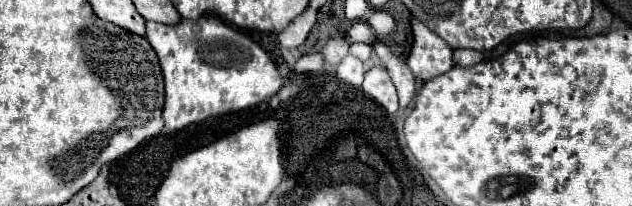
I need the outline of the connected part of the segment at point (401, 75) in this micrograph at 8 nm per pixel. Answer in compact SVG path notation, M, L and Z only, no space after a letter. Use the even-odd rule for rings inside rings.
M375 40L373 48L375 48L377 58L381 60L383 68L389 72L389 76L391 76L395 88L397 88L397 94L399 94L399 114L401 114L409 106L413 96L415 96L415 78L413 78L411 70L405 66L405 62L401 62L391 52L389 44L385 44L381 40Z

